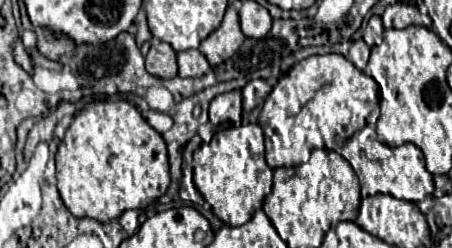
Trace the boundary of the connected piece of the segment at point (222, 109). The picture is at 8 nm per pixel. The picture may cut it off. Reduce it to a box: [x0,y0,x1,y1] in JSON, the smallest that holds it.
[209,91,241,125]

